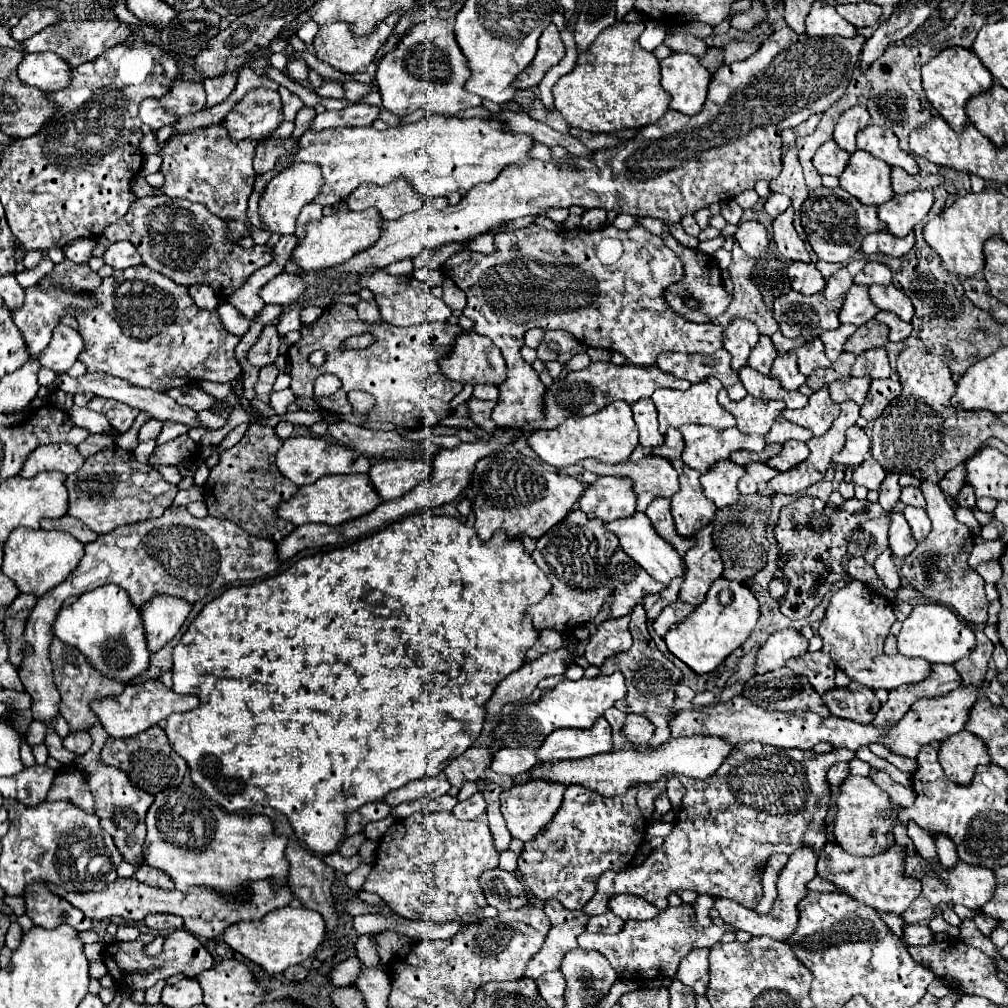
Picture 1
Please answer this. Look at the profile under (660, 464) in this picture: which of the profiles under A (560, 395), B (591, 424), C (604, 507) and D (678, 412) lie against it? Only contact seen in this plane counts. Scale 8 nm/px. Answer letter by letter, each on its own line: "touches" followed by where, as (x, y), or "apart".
A: apart
B: touches (605, 462)
C: touches (621, 476)
D: apart

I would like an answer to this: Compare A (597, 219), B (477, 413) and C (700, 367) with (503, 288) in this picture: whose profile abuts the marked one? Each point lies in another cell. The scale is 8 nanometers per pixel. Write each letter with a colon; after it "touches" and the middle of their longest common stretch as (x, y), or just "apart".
A: touches (593, 230)
B: touches (491, 417)
C: touches (686, 353)

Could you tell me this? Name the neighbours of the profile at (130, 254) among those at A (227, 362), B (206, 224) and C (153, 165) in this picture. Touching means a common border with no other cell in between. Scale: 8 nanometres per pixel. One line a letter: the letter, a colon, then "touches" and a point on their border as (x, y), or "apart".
A: touches (127, 267)
B: touches (130, 244)
C: apart

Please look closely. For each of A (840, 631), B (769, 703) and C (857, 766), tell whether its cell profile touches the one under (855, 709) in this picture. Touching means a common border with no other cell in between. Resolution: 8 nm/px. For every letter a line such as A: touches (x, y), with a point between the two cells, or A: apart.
A: touches (863, 685)
B: touches (825, 704)
C: apart

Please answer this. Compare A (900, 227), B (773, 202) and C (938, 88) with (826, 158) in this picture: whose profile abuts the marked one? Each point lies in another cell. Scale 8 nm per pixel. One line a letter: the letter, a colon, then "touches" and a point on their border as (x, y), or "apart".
A: apart
B: apart
C: apart

